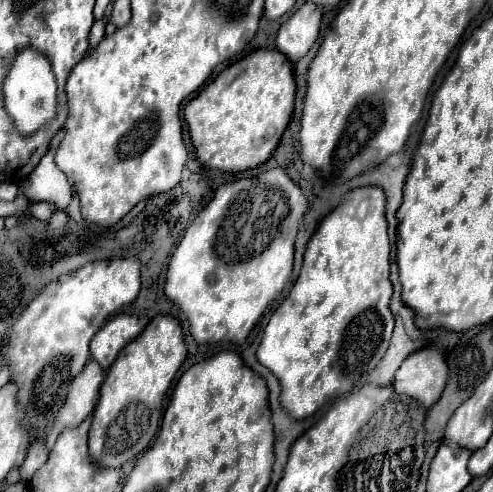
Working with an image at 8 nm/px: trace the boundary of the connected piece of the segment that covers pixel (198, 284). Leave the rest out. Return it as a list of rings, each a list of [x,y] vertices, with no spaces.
[[[271,169],[267,173],[261,173],[253,179],[239,179],[227,185],[221,185],[215,193],[215,197],[209,201],[209,205],[197,215],[197,219],[189,225],[189,229],[185,231],[183,241],[179,243],[179,247],[175,249],[173,257],[171,257],[171,265],[167,267],[167,283],[165,283],[165,295],[179,305],[179,309],[187,315],[189,325],[191,325],[191,335],[197,343],[213,343],[213,341],[231,341],[231,343],[241,343],[247,339],[249,331],[253,329],[253,325],[259,321],[259,317],[263,315],[263,311],[267,309],[267,305],[275,299],[277,293],[281,293],[281,289],[285,287],[285,283],[291,277],[291,269],[293,269],[293,243],[299,231],[299,221],[303,219],[307,211],[307,199],[303,195],[303,191],[287,177],[287,173],[283,169]]]

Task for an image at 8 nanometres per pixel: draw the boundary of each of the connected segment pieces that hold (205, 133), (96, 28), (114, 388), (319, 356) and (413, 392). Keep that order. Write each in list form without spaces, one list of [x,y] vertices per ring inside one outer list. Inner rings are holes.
[[[257,49],[229,65],[185,107],[197,159],[225,173],[239,173],[265,163],[291,119],[295,91],[293,63],[277,49]]]
[[[101,19],[101,21],[95,21],[93,23],[93,29],[91,29],[91,35],[89,35],[89,47],[95,47],[101,39],[103,39],[103,35],[105,35],[105,19]]]
[[[171,315],[153,317],[143,333],[117,355],[103,381],[89,431],[89,455],[97,465],[121,467],[151,445],[163,417],[165,395],[185,355],[187,347],[181,325]]]
[[[359,187],[353,189],[351,193],[347,193],[343,197],[343,203],[339,203],[327,217],[323,217],[323,221],[319,223],[315,235],[311,237],[311,241],[307,243],[307,251],[305,251],[305,261],[301,267],[301,273],[293,285],[293,289],[289,291],[287,299],[277,307],[277,311],[271,315],[265,333],[263,333],[263,341],[257,349],[257,359],[261,365],[265,365],[281,383],[281,403],[285,407],[285,411],[293,417],[293,419],[305,419],[309,415],[313,415],[329,397],[335,395],[343,395],[349,393],[355,385],[357,379],[361,379],[363,373],[369,373],[379,359],[385,355],[387,347],[389,347],[389,339],[391,339],[391,331],[393,331],[393,313],[389,311],[389,299],[393,295],[393,287],[389,281],[389,239],[387,239],[387,219],[385,219],[385,193],[381,187]]]
[[[425,347],[411,353],[403,361],[403,365],[397,369],[393,387],[429,409],[439,401],[439,395],[447,385],[447,375],[449,367],[443,353],[435,347]]]

